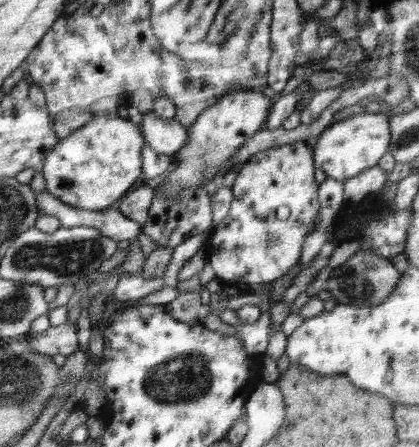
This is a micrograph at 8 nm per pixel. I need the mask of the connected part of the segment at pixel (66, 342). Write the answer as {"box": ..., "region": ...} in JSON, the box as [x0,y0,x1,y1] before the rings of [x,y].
{"box":[25,320,78,356],"region":[[[68,320],[58,326],[50,326],[42,333],[29,332],[25,335],[30,340],[30,346],[44,355],[65,355],[69,356],[78,348],[78,323],[70,324]]]}

